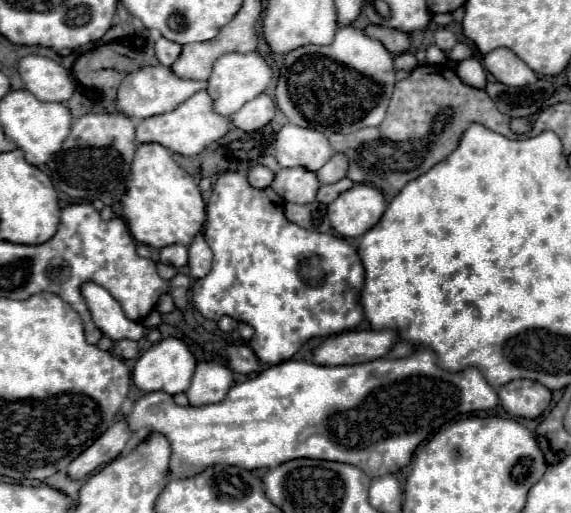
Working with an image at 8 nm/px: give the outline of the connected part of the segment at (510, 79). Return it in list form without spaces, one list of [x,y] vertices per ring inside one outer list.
[[[499,47],[485,55],[485,69],[503,85],[509,87],[525,87],[537,81],[537,73],[531,71],[511,49]]]

